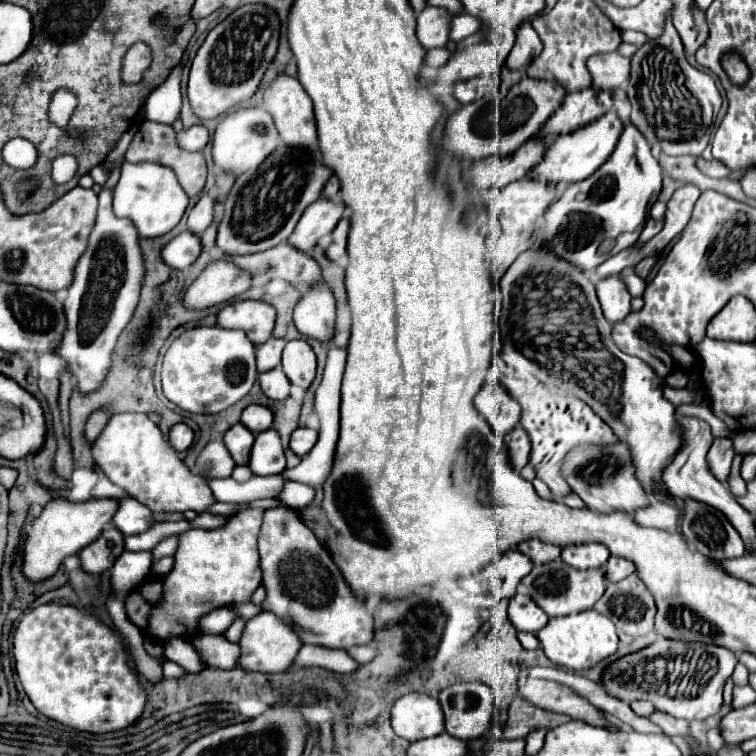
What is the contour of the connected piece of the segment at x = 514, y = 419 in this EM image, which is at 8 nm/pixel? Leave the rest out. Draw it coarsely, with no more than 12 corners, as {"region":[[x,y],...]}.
{"region":[[486,383],[474,407],[500,437],[518,425],[518,403],[500,383]]}

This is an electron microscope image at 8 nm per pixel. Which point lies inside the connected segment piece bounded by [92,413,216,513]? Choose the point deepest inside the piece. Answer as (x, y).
(131, 451)

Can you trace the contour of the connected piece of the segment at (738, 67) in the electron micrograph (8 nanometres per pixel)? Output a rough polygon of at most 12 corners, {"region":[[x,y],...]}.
{"region":[[726,53],[722,67],[734,85],[750,79],[738,53]]}

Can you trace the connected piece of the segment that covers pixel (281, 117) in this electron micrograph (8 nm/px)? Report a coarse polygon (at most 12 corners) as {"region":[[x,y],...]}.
{"region":[[278,73],[264,109],[286,145],[312,147],[312,99],[296,77]]}

